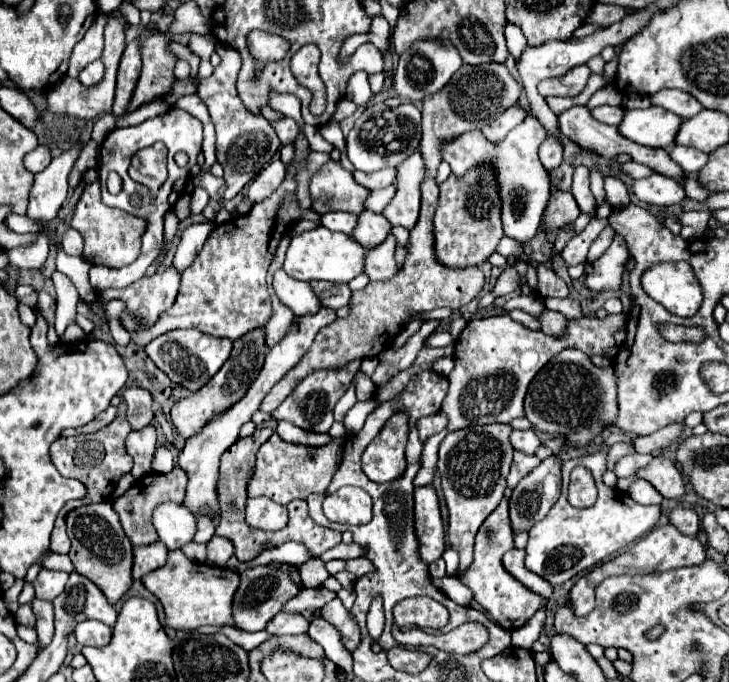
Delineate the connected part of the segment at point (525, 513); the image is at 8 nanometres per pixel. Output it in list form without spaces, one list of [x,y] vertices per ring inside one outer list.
[[[557,454],[541,460],[511,494],[511,524],[513,530],[529,530],[535,522],[547,516],[561,494],[561,460]]]

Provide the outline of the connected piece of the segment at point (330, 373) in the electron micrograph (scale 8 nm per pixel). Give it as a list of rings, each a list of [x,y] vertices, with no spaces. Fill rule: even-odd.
[[[357,358],[357,362],[349,362],[349,366],[345,366],[345,370],[317,370],[317,374],[309,374],[273,410],[271,416],[275,420],[289,420],[295,426],[305,428],[305,430],[327,432],[331,428],[331,424],[333,424],[333,408],[335,408],[337,400],[345,394],[345,390],[351,386],[351,380],[353,380],[355,372],[359,370],[359,364],[361,364],[361,358]]]

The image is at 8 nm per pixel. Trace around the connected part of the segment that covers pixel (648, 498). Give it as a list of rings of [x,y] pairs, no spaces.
[[[637,478],[631,486],[629,486],[629,496],[639,502],[639,504],[661,504],[663,496],[657,494],[657,490],[643,478]]]

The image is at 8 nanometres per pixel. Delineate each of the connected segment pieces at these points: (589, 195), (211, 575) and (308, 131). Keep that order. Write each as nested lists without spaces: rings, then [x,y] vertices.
[[[578,166],[573,173],[571,194],[575,196],[581,212],[591,212],[597,206],[597,200],[590,188],[589,169]]]
[[[171,550],[165,566],[145,574],[141,578],[143,586],[159,598],[165,610],[167,626],[175,630],[193,630],[205,624],[213,626],[233,626],[231,620],[231,600],[239,586],[239,574],[229,568],[219,568],[213,564],[191,562],[181,550]]]
[[[305,124],[303,130],[311,149],[328,154],[334,149],[330,143],[323,142],[321,134],[314,126]]]

